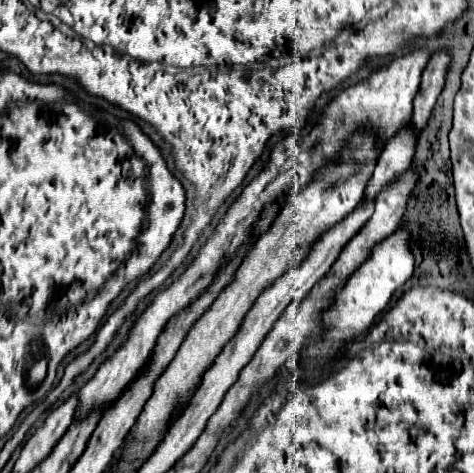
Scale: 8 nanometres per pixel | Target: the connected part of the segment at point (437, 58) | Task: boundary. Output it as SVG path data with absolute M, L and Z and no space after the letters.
M436 53L430 57L430 61L422 73L422 83L414 97L414 111L412 111L412 119L410 119L410 125L416 133L420 133L428 123L432 107L442 91L448 63L450 63L450 57L446 53Z

